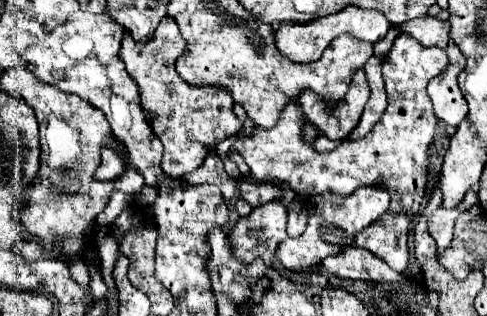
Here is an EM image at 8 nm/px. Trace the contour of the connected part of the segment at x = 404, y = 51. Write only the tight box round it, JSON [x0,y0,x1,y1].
[230,34,448,272]

